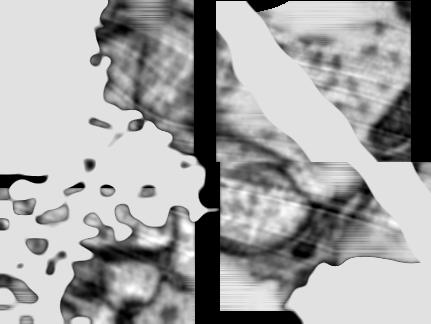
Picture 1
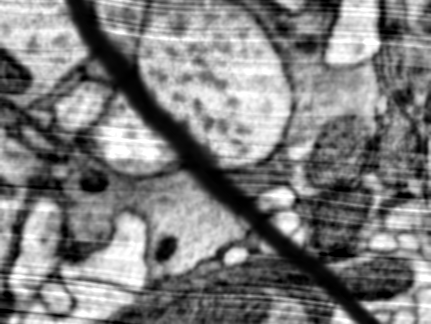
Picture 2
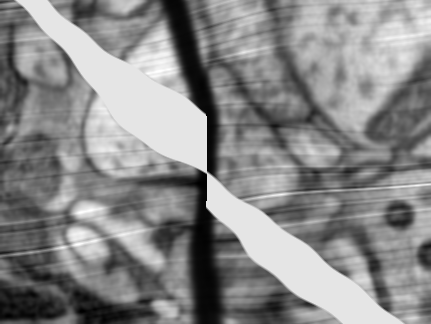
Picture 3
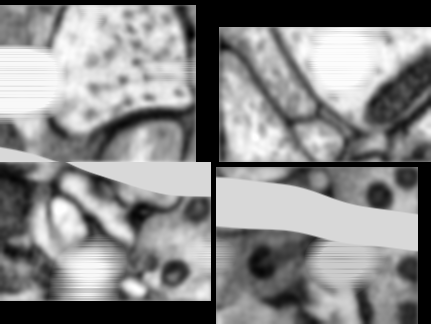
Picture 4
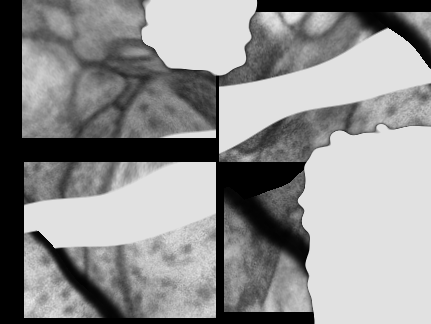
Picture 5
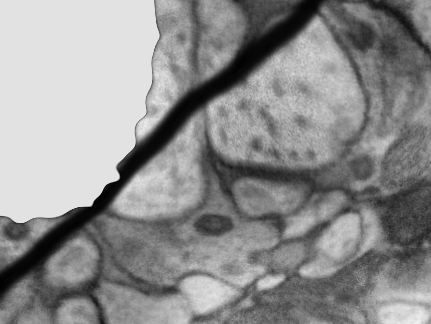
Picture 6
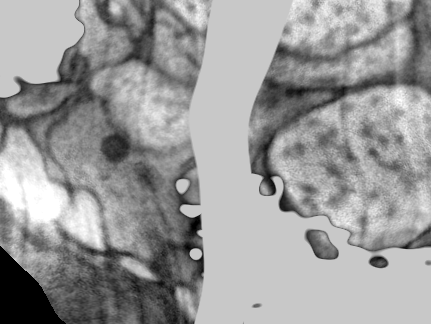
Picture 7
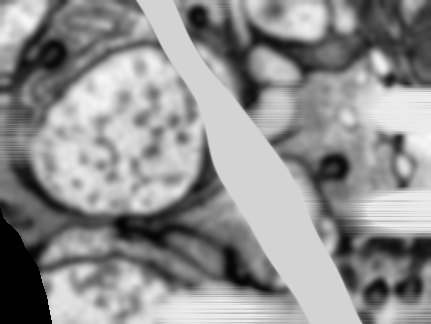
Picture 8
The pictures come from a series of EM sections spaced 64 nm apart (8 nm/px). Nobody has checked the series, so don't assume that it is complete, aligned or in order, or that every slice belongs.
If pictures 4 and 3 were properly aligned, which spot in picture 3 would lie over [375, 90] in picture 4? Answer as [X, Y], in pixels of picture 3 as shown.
[383, 99]

